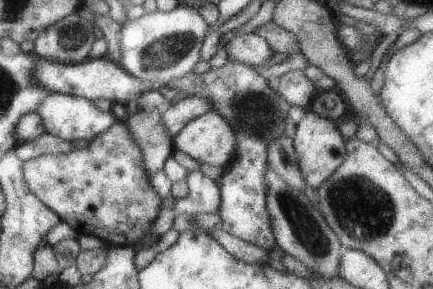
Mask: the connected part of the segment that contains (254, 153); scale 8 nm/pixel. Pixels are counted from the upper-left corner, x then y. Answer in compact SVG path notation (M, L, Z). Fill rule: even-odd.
M239 61L223 63L221 67L212 67L205 73L185 73L183 77L175 77L169 81L157 81L158 87L171 87L185 97L197 95L211 103L211 112L219 113L229 127L233 128L236 137L236 152L229 165L220 177L219 227L230 235L239 237L255 247L270 251L276 245L270 228L270 221L265 207L265 184L263 174L266 163L266 147L285 127L284 119L290 105L281 95L271 89L267 81L252 66Z

